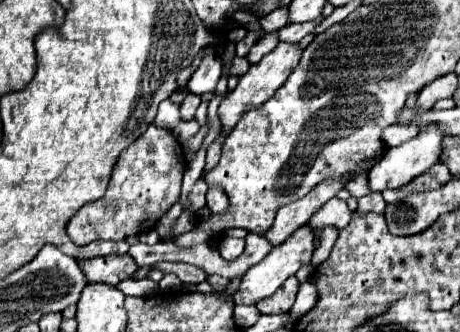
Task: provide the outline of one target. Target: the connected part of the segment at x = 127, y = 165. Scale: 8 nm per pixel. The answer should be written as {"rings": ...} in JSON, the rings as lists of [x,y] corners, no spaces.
{"rings":[[[149,125],[117,159],[107,191],[101,199],[83,205],[67,223],[67,235],[77,245],[97,239],[123,241],[129,235],[141,235],[155,229],[157,221],[179,201],[185,173],[185,155],[181,143],[171,131]]]}

